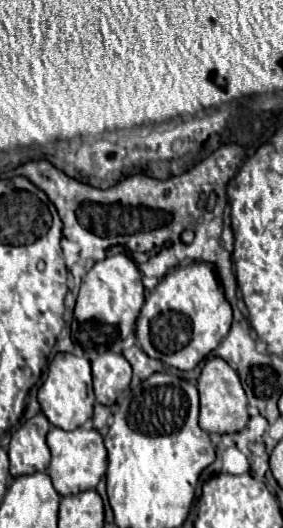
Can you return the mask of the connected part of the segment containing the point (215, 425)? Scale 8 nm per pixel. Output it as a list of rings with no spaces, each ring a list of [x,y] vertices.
[[[211,358],[205,362],[201,376],[197,380],[197,390],[201,396],[201,416],[199,416],[199,426],[205,432],[217,432],[217,434],[233,434],[239,432],[247,420],[247,396],[241,385],[240,378],[223,360],[223,358]]]

